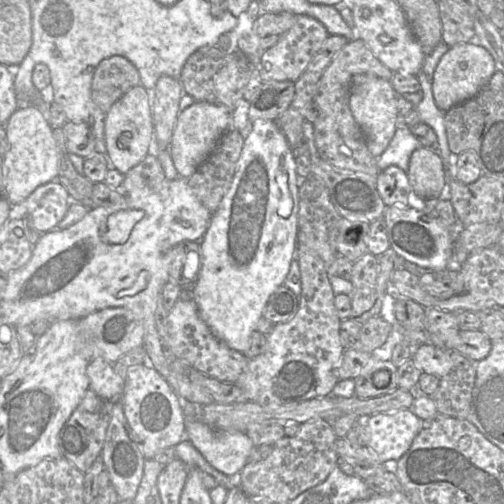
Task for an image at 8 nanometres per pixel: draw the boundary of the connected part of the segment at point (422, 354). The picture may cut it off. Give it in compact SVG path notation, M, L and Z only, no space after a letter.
M432 344L419 345L414 349L412 360L421 371L442 378L453 368L449 351Z

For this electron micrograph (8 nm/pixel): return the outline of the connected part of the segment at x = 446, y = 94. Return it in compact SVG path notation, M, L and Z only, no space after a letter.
M476 41L451 46L441 57L431 79L436 105L444 112L475 96L496 71L495 62L487 49Z

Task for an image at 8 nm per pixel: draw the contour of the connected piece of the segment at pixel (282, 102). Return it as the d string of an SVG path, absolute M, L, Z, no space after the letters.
M262 81L250 102L249 122L252 124L257 119L276 121L289 108L294 95L293 81Z

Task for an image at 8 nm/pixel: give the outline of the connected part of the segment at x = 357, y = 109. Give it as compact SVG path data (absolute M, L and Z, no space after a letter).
M357 74L352 77L349 106L352 115L361 127L369 152L378 158L391 141L398 120L397 93L390 81L370 74Z

